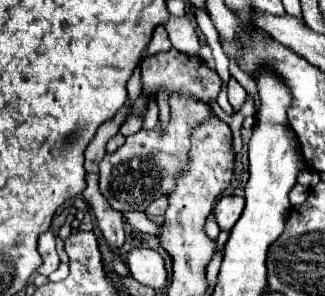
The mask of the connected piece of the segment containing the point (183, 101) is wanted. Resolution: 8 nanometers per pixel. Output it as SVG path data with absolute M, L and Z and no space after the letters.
M174 93L170 97L170 125L168 125L164 135L160 135L160 125L156 125L152 131L140 129L136 135L126 137L126 143L122 147L118 147L114 153L106 153L104 159L100 161L100 193L106 197L110 207L120 211L120 213L132 211L132 205L134 205L136 211L146 211L148 203L154 201L154 197L158 197L162 193L170 193L174 189L174 179L176 179L178 171L184 169L184 163L186 163L186 157L188 157L190 129L198 121L204 121L208 117L208 113L210 113L210 109L202 101L196 101L190 95Z

